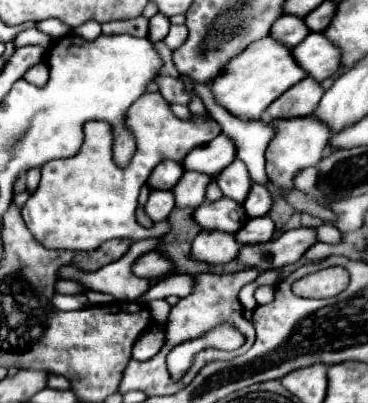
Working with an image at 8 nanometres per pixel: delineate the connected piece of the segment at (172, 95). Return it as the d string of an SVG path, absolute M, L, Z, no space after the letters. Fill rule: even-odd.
M159 75L159 77L157 77L157 83L159 83L159 87L161 87L161 95L163 95L165 101L169 101L169 103L189 105L191 99L195 97L193 91L189 91L189 89L183 87L183 81L181 81L179 77L173 79L173 77L163 77L163 75Z

